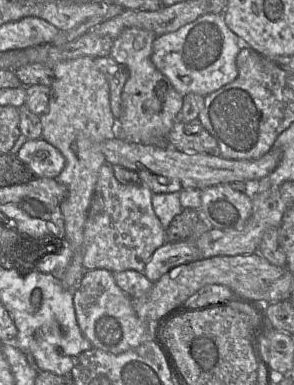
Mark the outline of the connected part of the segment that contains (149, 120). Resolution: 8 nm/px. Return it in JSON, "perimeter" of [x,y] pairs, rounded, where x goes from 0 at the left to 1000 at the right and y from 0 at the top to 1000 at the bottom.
{"perimeter":[[[442,70],[418,78],[384,106],[371,145],[435,179],[435,205],[415,234],[415,291],[398,309],[405,358],[449,371],[524,377],[537,382],[571,379],[571,348],[605,314],[619,281],[622,249],[609,244],[568,200],[561,200],[514,156],[520,109],[531,91],[497,75]]]}

